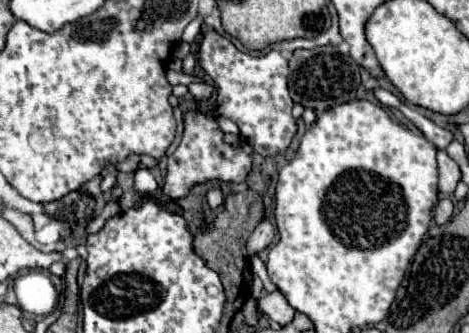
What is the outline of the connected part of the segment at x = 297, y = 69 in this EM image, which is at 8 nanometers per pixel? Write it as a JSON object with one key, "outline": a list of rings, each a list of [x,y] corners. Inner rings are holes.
{"outline":[[[315,47],[311,51],[297,49],[289,59],[289,69],[289,93],[293,101],[313,111],[327,111],[335,105],[353,101],[361,83],[359,67],[337,47]]]}

